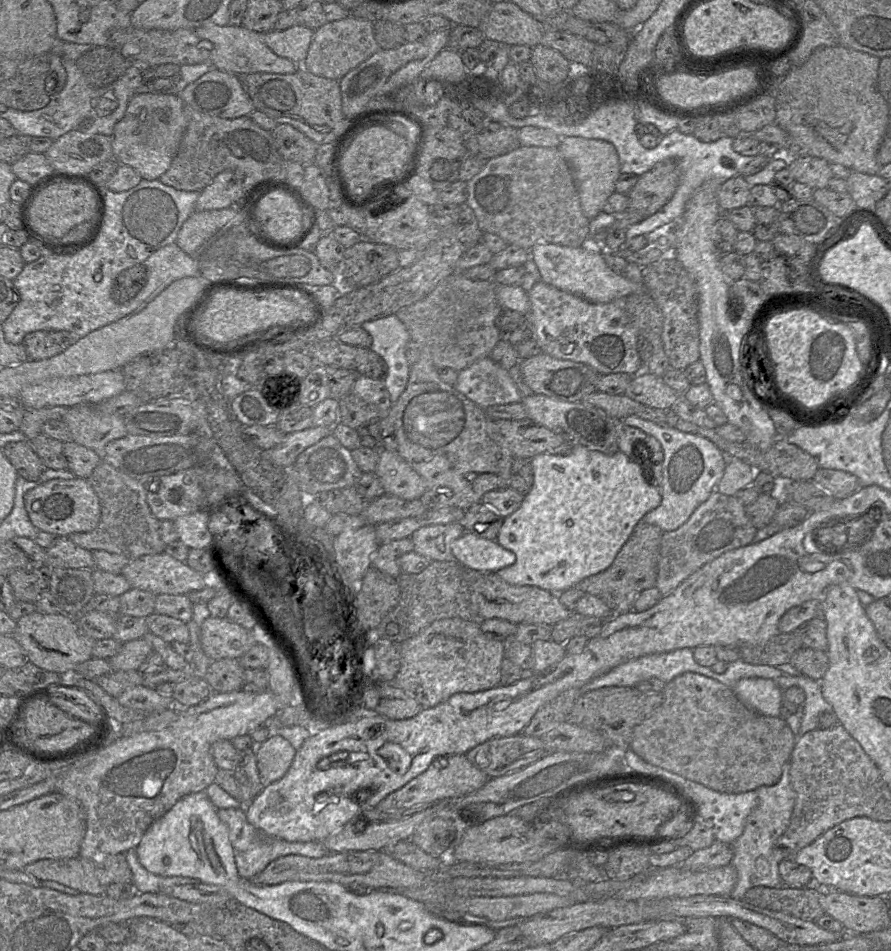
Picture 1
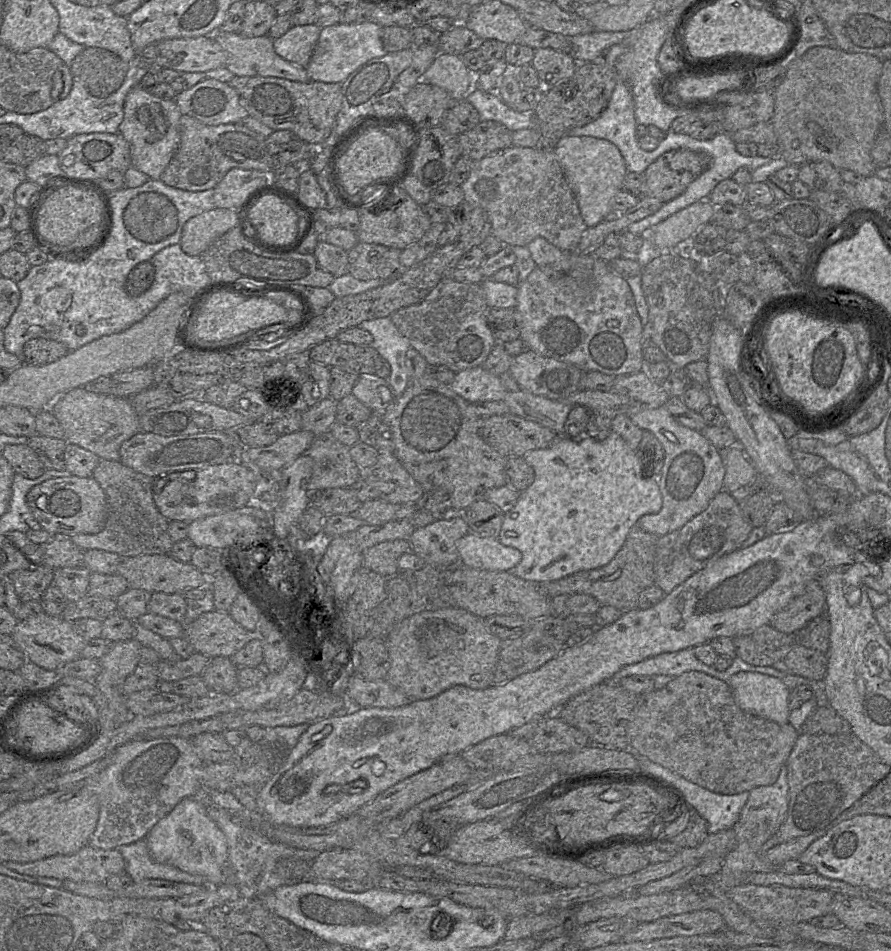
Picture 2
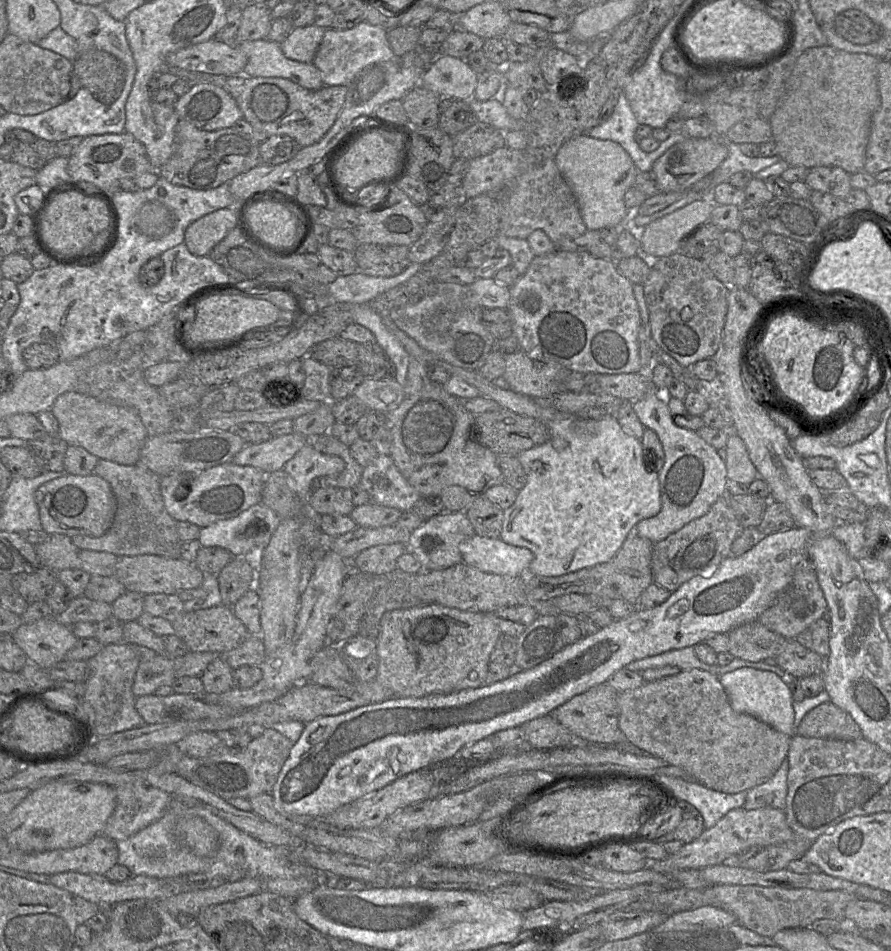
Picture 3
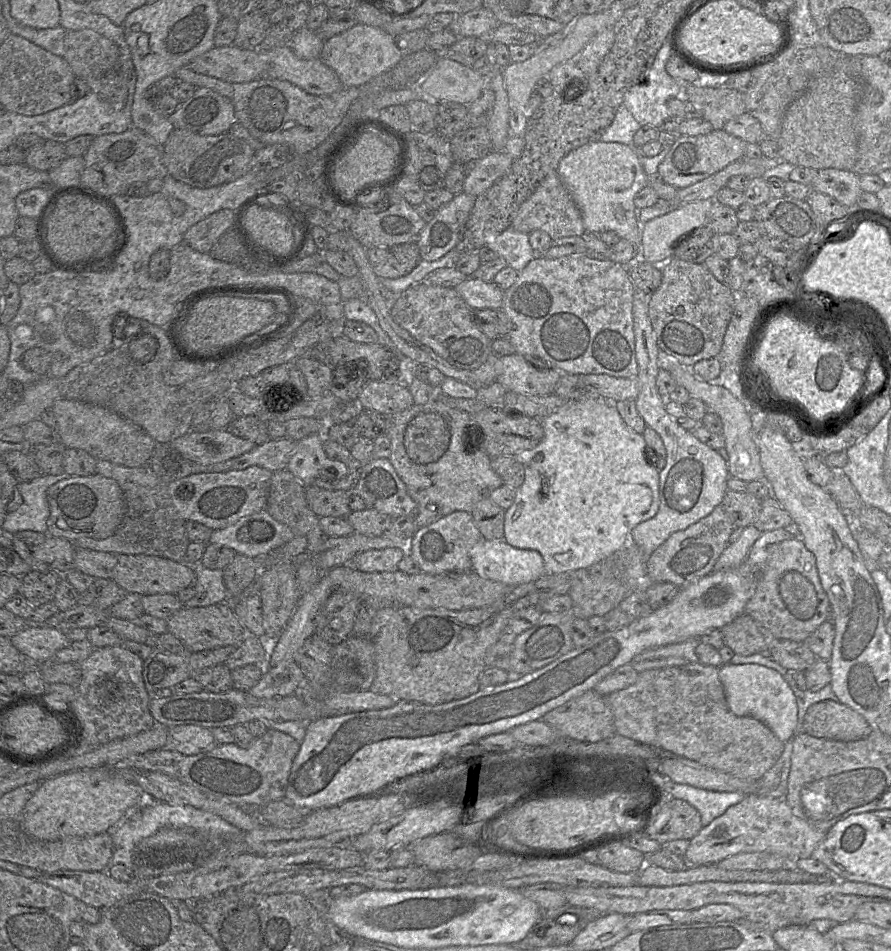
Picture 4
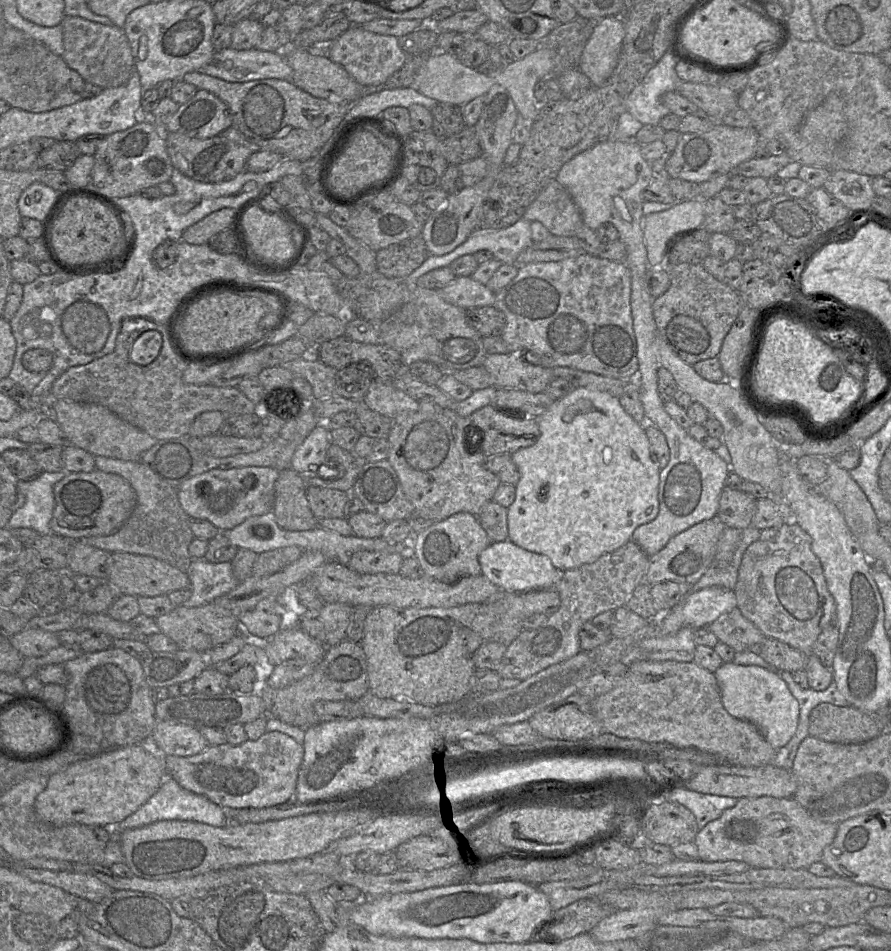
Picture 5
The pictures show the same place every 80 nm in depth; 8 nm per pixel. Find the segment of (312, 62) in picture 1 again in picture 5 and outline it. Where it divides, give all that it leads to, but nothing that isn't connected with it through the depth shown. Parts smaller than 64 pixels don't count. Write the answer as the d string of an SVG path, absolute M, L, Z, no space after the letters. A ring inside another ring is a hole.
M352 25L332 43L325 45L324 52L332 61L342 65L362 87L381 87L408 58L399 46L398 37L370 32L361 25Z

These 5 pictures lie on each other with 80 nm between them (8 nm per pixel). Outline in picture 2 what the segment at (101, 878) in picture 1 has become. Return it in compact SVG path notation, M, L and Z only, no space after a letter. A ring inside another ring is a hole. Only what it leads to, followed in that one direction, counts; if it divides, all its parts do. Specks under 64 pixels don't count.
M85 845L72 855L55 855L28 863L5 861L1 862L1 864L29 876L51 877L61 881L72 880L75 882L105 883L112 875L126 872L124 858L117 849L105 850L90 845Z

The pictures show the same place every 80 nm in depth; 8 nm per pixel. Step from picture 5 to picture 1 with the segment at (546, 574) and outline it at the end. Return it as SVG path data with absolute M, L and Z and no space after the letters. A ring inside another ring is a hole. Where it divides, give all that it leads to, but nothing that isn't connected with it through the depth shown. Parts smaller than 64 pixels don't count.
M470 532L456 539L451 545L451 551L456 561L480 572L496 573L516 561L516 555L496 540L480 538Z

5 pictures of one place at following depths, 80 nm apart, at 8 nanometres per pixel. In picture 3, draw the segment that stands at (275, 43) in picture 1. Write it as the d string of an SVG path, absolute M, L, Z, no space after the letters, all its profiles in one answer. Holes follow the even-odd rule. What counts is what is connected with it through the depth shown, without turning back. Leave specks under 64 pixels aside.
M310 24L294 27L280 43L284 55L296 61L312 63L325 34L325 28Z

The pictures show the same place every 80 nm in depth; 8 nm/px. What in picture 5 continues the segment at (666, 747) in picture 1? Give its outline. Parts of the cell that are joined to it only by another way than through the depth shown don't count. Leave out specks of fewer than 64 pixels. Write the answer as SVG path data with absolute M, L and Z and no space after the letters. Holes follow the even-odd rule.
M637 661L628 667L625 678L617 686L593 700L593 711L602 725L602 732L674 747L693 745L719 756L729 765L765 766L773 762L777 753L754 724L737 719L726 711L715 674L694 662Z

